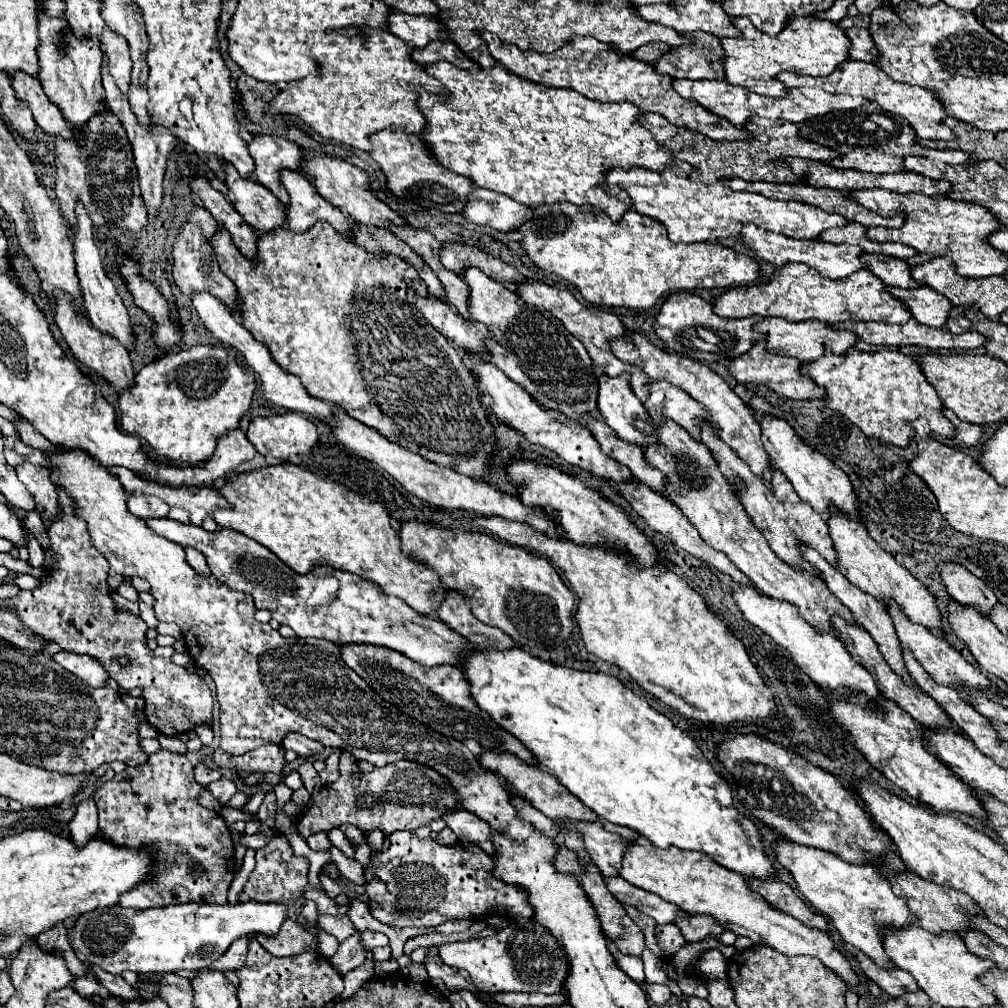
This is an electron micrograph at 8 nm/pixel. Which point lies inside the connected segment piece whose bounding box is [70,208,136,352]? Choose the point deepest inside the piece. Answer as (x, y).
(104, 308)

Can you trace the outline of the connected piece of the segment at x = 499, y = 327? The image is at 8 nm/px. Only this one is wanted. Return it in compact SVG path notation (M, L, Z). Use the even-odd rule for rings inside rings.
M468 268L464 280L470 286L470 312L476 322L486 324L492 332L488 346L492 348L492 364L498 366L512 382L520 384L542 408L556 410L564 420L582 422L582 414L596 412L598 398L598 374L582 346L560 320L548 312L530 312L530 306L514 292L498 282L488 280L484 272Z

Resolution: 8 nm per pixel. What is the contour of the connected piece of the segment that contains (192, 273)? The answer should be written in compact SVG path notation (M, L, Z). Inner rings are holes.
M194 206L192 212L188 214L188 222L182 226L180 234L178 234L178 240L174 242L174 250L172 250L172 256L174 256L174 282L176 286L180 288L180 292L192 296L194 292L210 292L212 296L216 296L232 314L238 314L238 304L240 304L240 298L238 298L238 292L236 292L236 286L234 282L224 276L218 268L218 260L214 256L214 250L210 246L210 238L218 232L218 224L216 220L204 212L202 206Z

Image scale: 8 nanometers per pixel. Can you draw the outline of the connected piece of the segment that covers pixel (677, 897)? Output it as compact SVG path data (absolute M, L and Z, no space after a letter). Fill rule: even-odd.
M632 844L624 856L624 864L620 876L642 888L652 892L688 914L708 914L722 928L732 930L738 936L748 936L756 944L764 944L774 948L784 956L814 956L818 958L830 972L840 976L848 990L858 992L860 976L854 972L846 956L836 948L834 940L816 928L804 926L800 920L772 908L758 892L748 886L746 876L736 876L736 872L728 872L728 868L720 868L712 858L702 852L678 852L652 848L652 844Z

